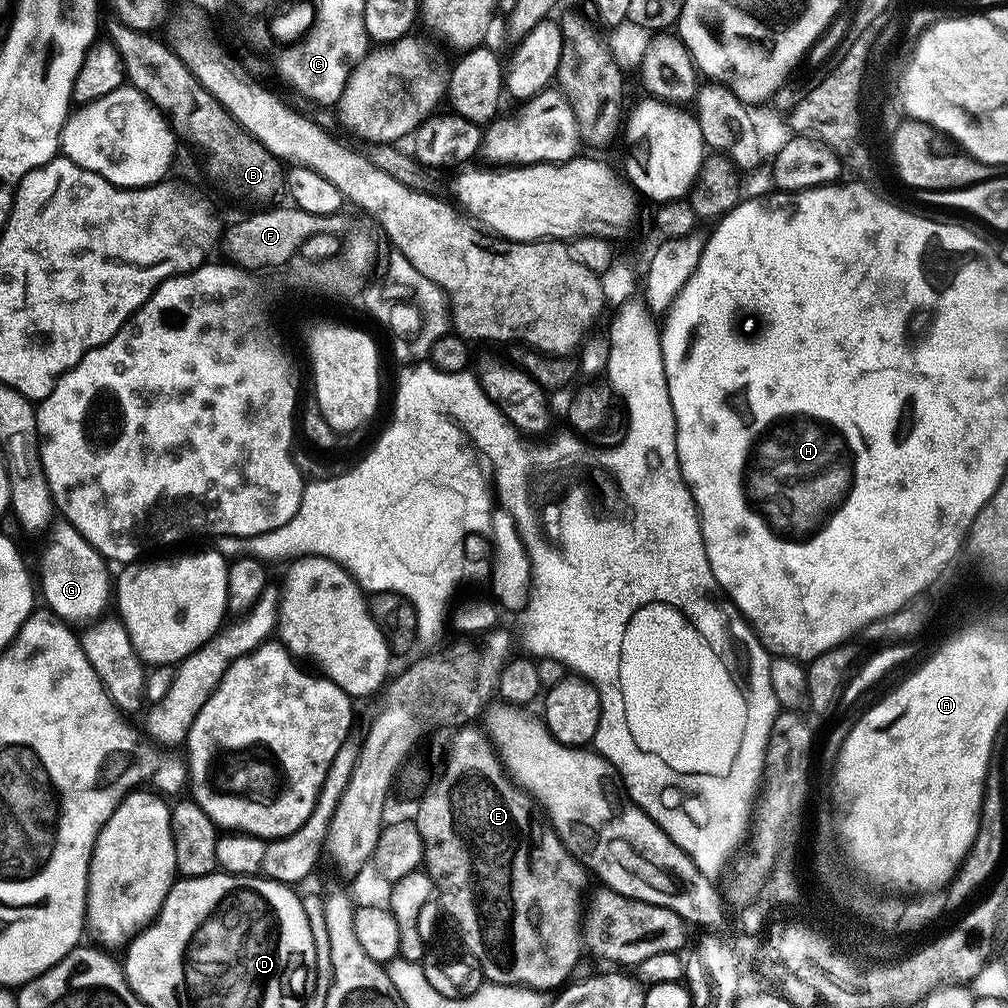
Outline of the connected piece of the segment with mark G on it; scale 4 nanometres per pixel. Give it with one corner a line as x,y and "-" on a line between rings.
63,518
57,519
47,529
46,535
38,586
42,588
49,611
72,624
78,620
86,622
100,618
107,611
105,608
107,604
109,607
112,598
112,576
108,574
107,561

